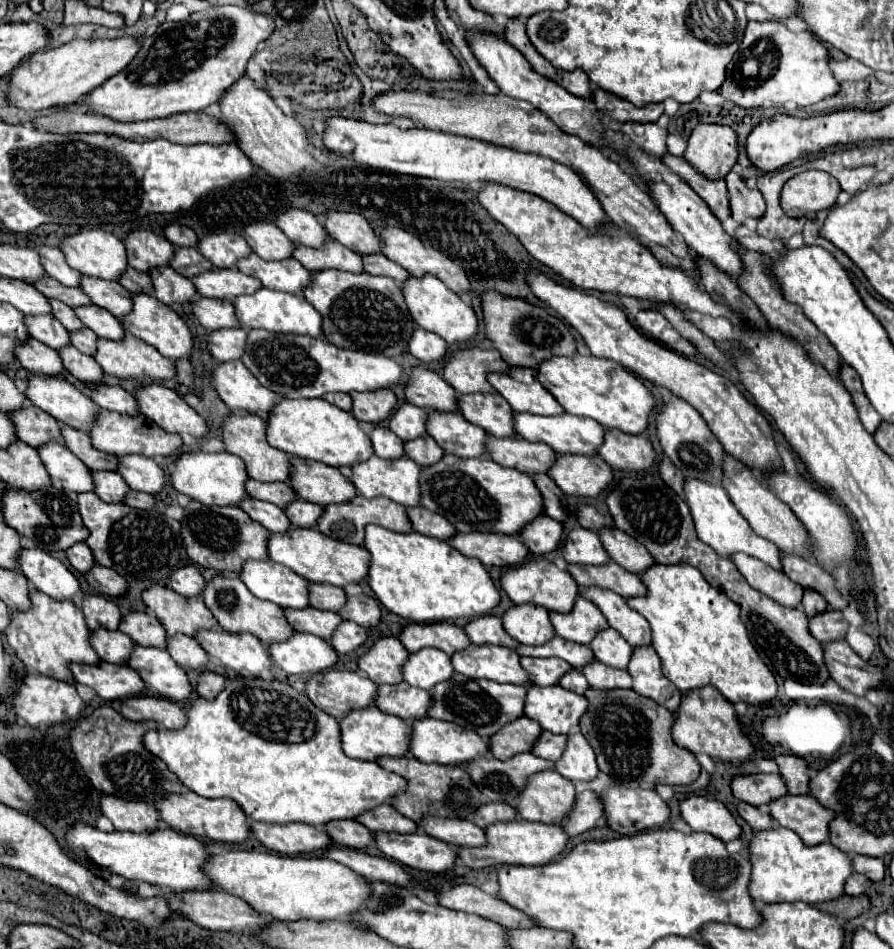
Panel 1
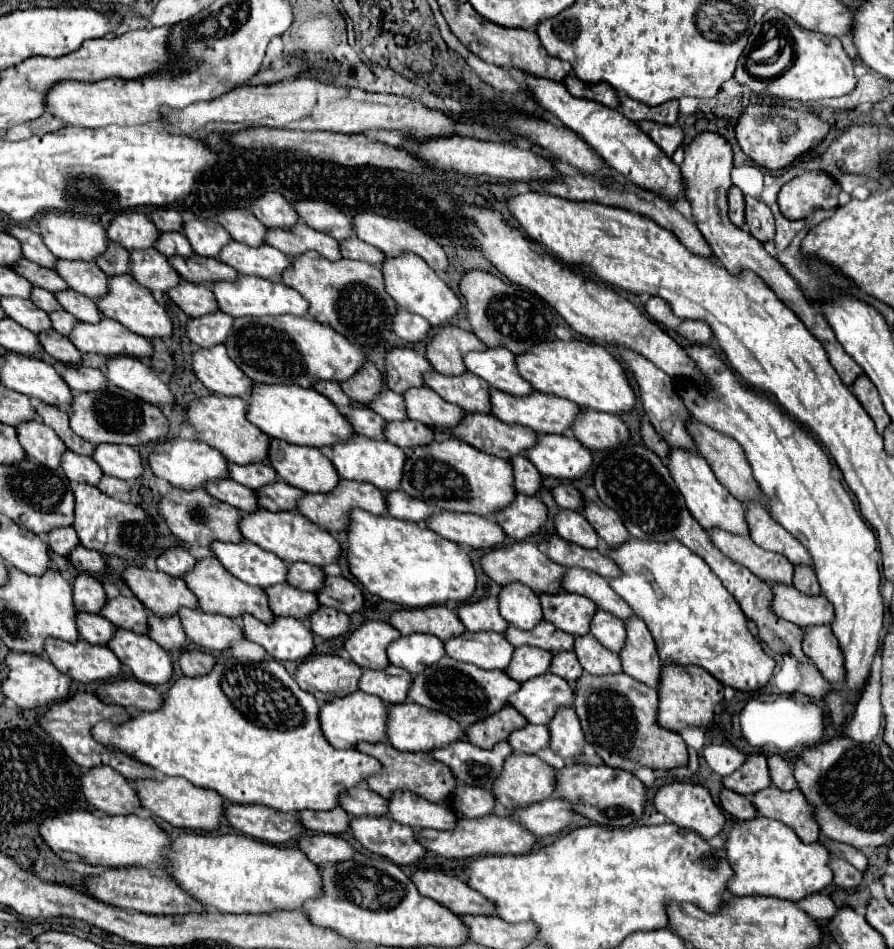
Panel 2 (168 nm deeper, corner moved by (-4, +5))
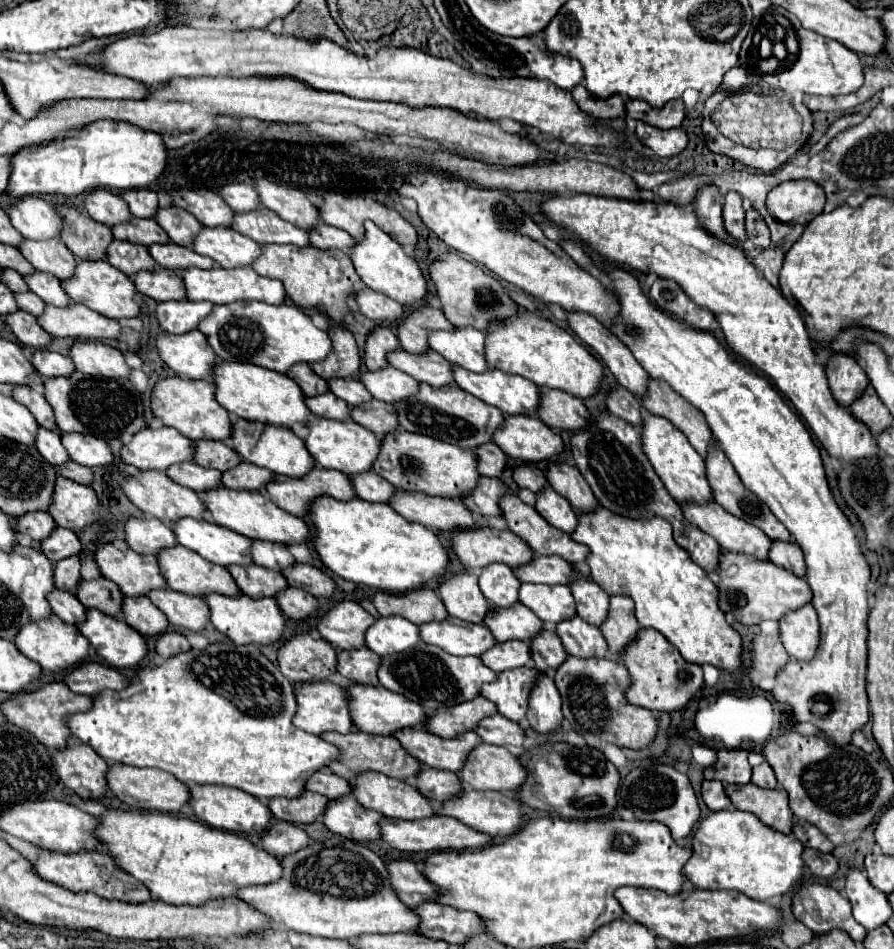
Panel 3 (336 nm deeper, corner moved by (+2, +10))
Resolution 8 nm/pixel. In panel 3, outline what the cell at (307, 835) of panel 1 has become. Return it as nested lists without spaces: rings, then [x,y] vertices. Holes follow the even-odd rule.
[[[191,786],[191,808],[195,812],[195,816],[203,822],[207,822],[213,828],[219,830],[229,830],[229,832],[267,832],[271,822],[273,822],[273,814],[269,810],[269,806],[261,800],[257,800],[255,796],[245,796],[245,792],[237,792],[237,788],[213,788],[213,786]]]

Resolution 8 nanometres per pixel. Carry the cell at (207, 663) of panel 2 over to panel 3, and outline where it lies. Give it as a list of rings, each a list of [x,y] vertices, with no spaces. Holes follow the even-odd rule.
[[[165,632],[159,636],[157,640],[157,646],[155,646],[157,654],[163,658],[163,660],[169,660],[173,656],[177,656],[179,652],[189,652],[191,650],[191,644],[189,640],[179,634],[179,632]]]

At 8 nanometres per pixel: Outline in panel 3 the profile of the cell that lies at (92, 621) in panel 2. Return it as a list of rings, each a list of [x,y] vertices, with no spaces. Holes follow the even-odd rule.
[[[53,590],[49,594],[49,604],[53,608],[53,614],[57,614],[65,624],[81,624],[85,622],[87,616],[87,608],[69,592],[61,592],[61,590]]]

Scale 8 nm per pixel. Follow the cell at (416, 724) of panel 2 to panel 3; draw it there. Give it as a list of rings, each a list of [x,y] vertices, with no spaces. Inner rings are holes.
[[[351,684],[349,688],[351,694],[351,712],[353,712],[353,722],[357,724],[359,730],[367,732],[367,734],[377,734],[377,736],[393,736],[399,730],[405,728],[417,728],[423,726],[429,718],[429,714],[421,708],[421,704],[395,694],[395,692],[387,692],[387,688],[377,688],[377,686],[359,686],[359,684]]]

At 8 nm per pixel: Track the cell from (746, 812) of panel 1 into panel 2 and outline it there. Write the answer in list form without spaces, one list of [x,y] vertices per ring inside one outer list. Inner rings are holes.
[[[721,789],[719,793],[719,803],[721,807],[731,813],[733,817],[737,817],[739,821],[741,819],[753,819],[755,817],[755,807],[751,805],[751,801],[735,791],[729,791],[729,789]]]

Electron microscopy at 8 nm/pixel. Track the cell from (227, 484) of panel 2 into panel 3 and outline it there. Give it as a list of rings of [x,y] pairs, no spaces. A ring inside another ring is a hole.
[[[177,464],[177,468],[169,468],[167,472],[175,482],[203,494],[205,490],[215,490],[221,486],[221,472],[209,470],[197,464]]]

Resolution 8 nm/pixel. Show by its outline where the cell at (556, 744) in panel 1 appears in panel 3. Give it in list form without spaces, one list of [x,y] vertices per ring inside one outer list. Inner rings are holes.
[[[493,714],[485,720],[475,730],[483,742],[495,744],[495,746],[521,746],[523,740],[527,738],[525,728],[501,714]]]

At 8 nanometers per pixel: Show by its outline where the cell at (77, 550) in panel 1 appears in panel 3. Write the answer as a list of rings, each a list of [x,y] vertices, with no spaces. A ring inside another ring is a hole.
[[[33,512],[29,516],[21,516],[17,518],[17,530],[21,534],[31,536],[33,540],[41,542],[47,536],[51,536],[51,532],[57,528],[57,522],[53,520],[53,516],[49,516],[47,512]]]

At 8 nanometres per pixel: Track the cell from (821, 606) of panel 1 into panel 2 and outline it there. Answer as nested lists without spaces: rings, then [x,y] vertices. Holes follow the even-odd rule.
[[[795,565],[793,587],[799,589],[801,593],[807,593],[807,595],[819,595],[821,593],[815,571],[811,565]]]

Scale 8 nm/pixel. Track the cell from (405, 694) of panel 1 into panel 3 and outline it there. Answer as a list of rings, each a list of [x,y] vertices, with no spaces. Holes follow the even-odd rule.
[[[361,648],[353,652],[339,652],[337,672],[343,678],[347,678],[351,684],[381,686],[377,678],[379,666],[381,666],[381,658],[375,652],[371,652],[369,648]]]

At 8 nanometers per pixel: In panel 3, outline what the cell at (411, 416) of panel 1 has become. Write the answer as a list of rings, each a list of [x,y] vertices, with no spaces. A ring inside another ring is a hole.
[[[347,378],[347,380],[329,380],[329,390],[345,400],[351,406],[359,406],[359,404],[367,404],[369,400],[373,400],[373,396],[369,394],[369,390],[357,380],[357,378]]]

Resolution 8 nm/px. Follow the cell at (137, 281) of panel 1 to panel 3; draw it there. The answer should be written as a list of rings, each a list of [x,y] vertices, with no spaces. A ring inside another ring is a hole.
[[[57,208],[65,216],[65,236],[61,240],[79,260],[107,260],[107,248],[113,242],[111,228],[97,224],[75,208]]]

